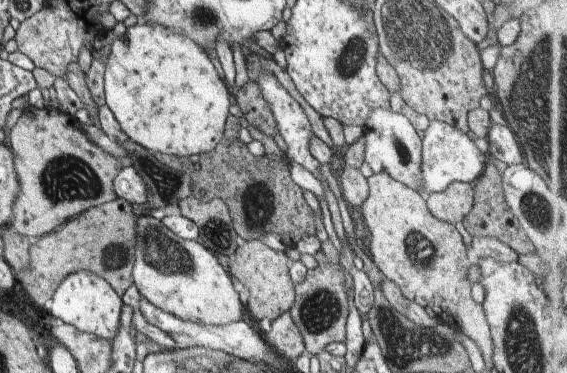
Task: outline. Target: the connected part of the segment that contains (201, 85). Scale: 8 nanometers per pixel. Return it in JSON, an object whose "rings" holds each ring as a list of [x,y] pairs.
{"rings":[[[139,22],[136,26],[127,29],[126,38],[116,39],[112,44],[112,52],[105,62],[105,104],[116,118],[120,129],[126,134],[126,137],[135,144],[146,148],[158,156],[167,155],[169,158],[184,158],[188,156],[198,156],[217,146],[218,138],[222,138],[225,130],[225,123],[229,118],[229,107],[232,104],[232,95],[226,89],[223,80],[220,79],[216,68],[214,68],[208,54],[201,50],[191,39],[186,36],[175,34],[171,29],[144,22]]]}

